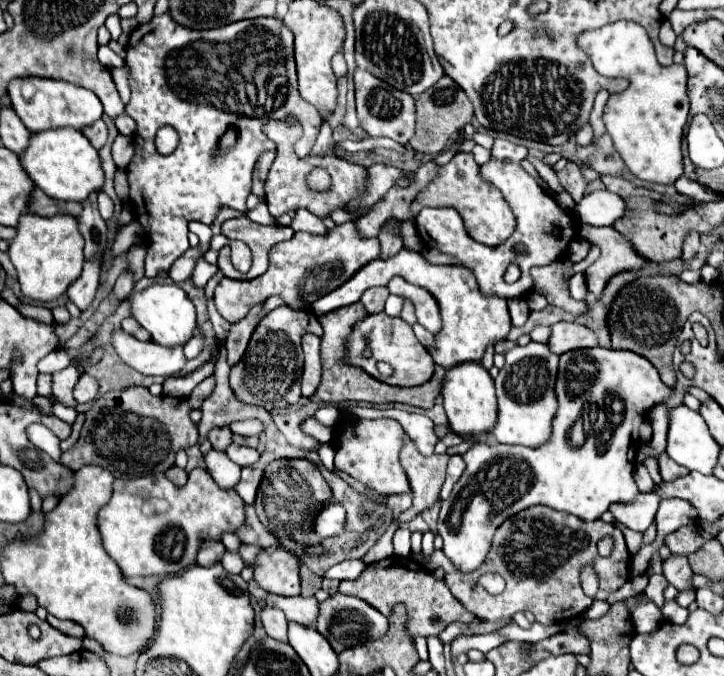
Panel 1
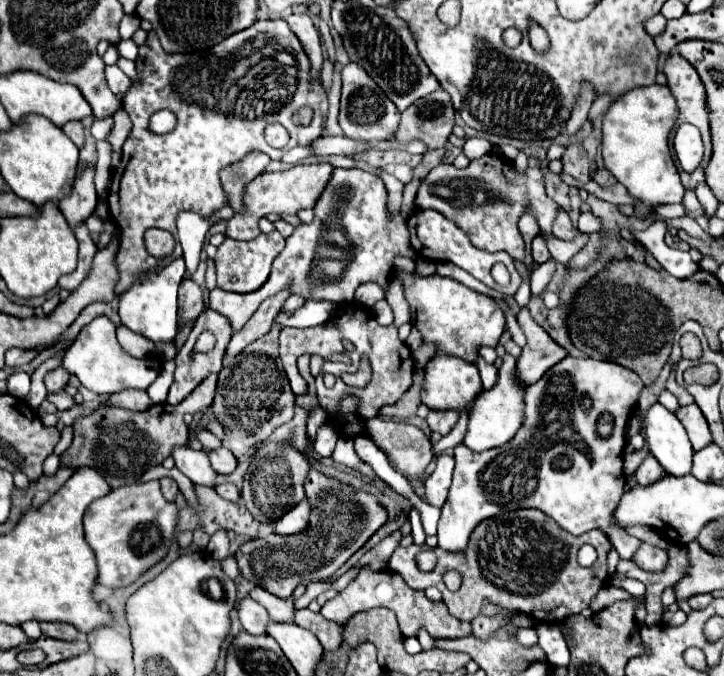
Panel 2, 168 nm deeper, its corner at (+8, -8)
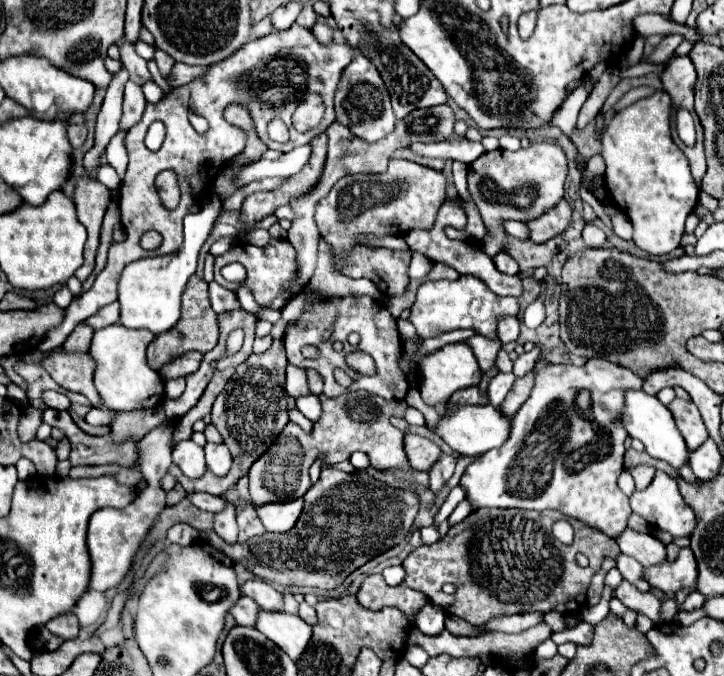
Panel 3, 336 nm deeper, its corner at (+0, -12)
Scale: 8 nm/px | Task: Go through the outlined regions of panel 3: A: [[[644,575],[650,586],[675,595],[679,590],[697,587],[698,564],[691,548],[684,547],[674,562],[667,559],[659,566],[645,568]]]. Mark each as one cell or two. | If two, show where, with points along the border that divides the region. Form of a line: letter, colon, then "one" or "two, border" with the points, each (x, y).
A: one

